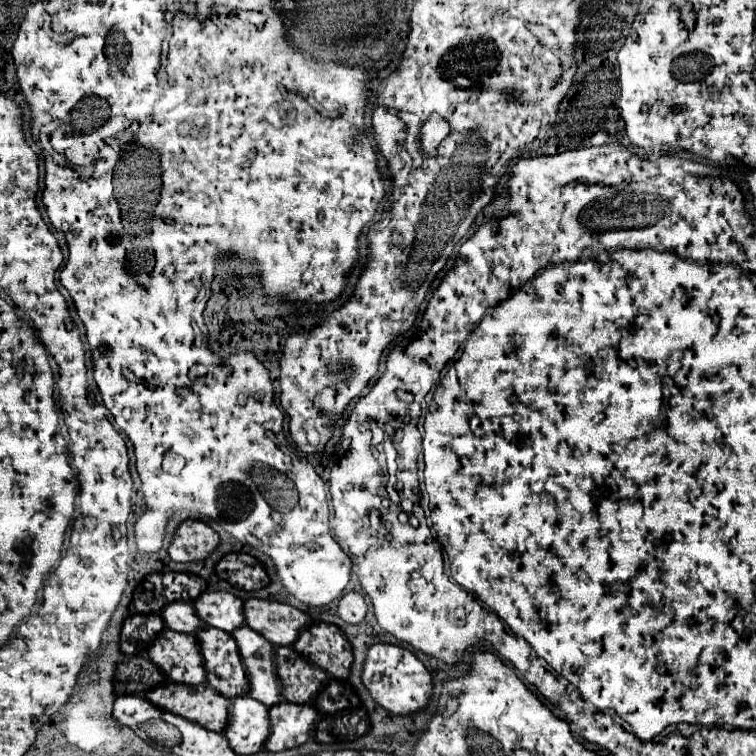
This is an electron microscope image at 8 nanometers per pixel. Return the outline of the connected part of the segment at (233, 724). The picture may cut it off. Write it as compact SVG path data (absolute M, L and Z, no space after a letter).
M248 695L236 697L222 733L236 755L252 755L260 751L270 735L268 707Z

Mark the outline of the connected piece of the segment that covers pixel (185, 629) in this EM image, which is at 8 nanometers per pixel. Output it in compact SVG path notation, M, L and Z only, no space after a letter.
M174 601L172 605L164 605L160 617L164 617L164 627L178 633L196 633L202 627L202 621L196 617L192 605L184 601Z

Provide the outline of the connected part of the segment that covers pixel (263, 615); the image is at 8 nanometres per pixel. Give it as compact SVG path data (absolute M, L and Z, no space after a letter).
M246 599L244 621L250 629L266 637L276 647L292 645L298 633L312 623L308 613L268 599Z

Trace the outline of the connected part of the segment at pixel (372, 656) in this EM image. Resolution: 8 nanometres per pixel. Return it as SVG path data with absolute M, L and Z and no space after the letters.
M378 643L368 649L368 655L362 667L362 681L370 697L380 707L398 715L410 715L422 709L428 703L428 697L432 693L430 671L418 661L418 657L398 645L388 645L388 643Z

